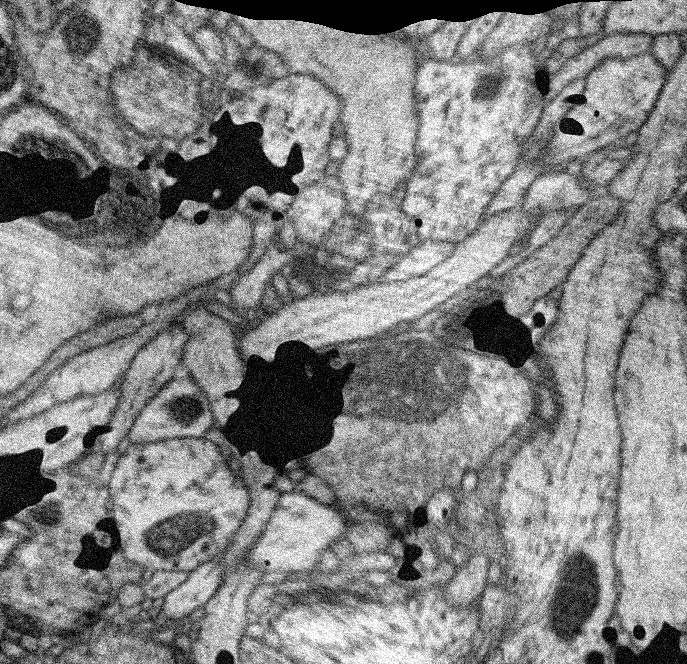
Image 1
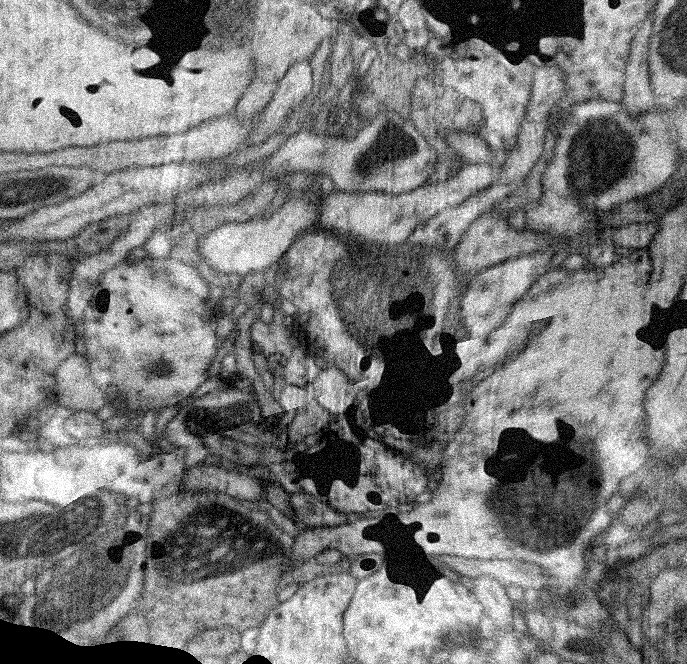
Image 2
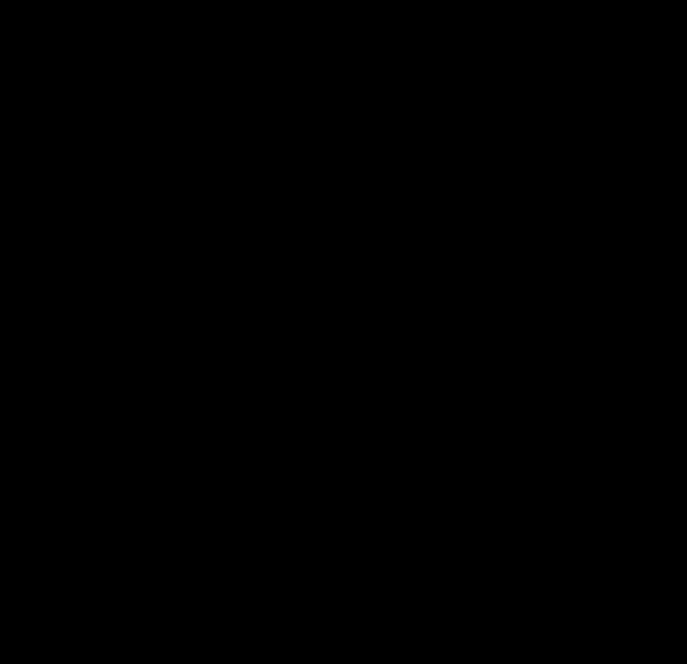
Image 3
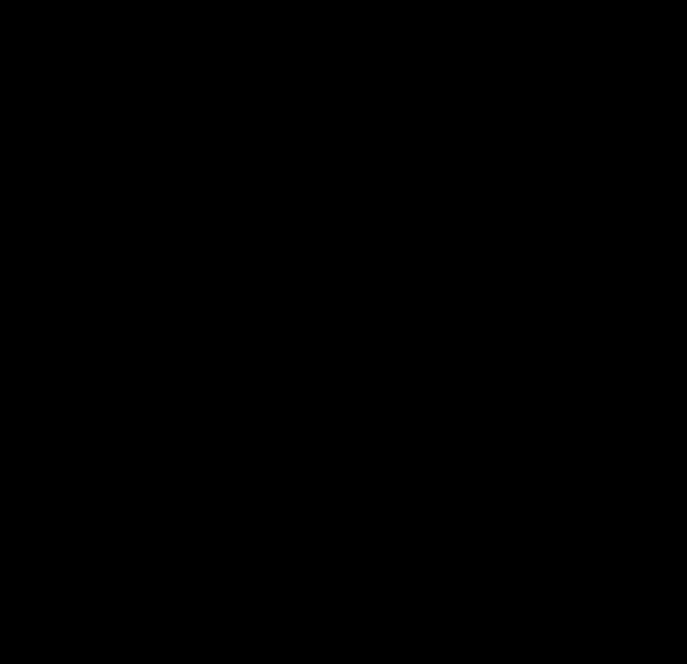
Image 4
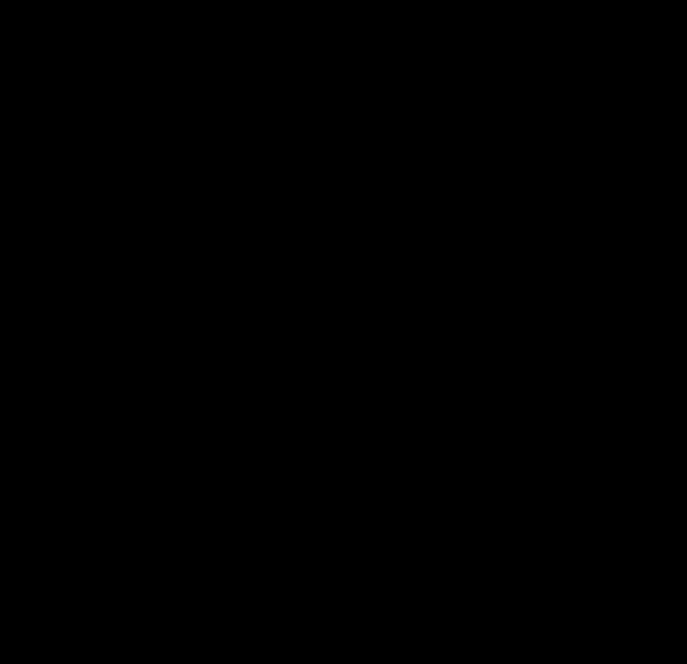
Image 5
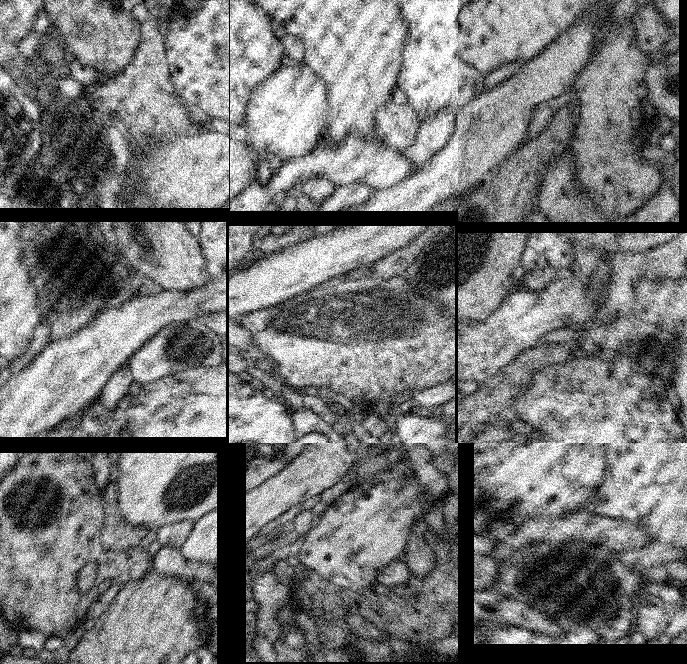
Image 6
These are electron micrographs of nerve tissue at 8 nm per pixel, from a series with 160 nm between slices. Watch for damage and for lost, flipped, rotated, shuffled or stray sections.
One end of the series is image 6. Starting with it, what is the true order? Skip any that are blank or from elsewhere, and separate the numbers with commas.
6, 1, 2

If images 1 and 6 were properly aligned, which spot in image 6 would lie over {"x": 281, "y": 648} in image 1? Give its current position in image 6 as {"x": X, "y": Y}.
{"x": 314, "y": 558}

